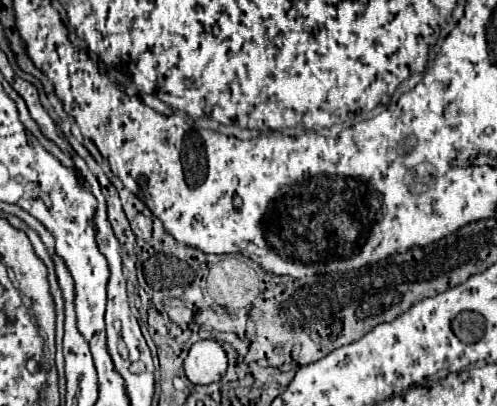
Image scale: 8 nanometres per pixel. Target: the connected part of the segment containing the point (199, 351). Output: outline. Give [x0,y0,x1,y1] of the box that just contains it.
[185,341,227,385]

